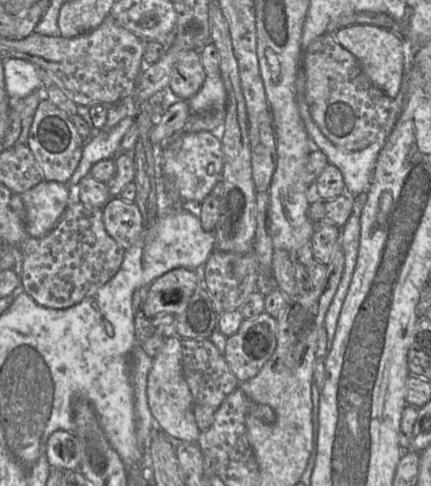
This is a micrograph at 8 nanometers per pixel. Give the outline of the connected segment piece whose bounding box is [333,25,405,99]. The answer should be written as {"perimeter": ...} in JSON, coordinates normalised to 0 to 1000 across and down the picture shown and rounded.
{"perimeter":[[[817,51],[773,68],[780,84],[835,130],[858,169],[907,204],[926,191],[937,146],[940,86],[910,66],[865,51]]]}

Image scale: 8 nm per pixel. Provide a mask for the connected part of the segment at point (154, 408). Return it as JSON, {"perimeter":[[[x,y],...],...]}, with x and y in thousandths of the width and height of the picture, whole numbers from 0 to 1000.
{"perimeter":[[[390,693],[371,726],[355,739],[341,780],[341,817],[364,881],[390,901],[457,912],[466,887],[450,856],[448,817],[425,770],[420,695]]]}

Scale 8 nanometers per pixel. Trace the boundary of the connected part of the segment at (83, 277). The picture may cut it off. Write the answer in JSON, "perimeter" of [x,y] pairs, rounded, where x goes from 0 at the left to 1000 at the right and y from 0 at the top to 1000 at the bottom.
{"perimeter":[[[165,414],[116,479],[95,490],[65,488],[49,504],[49,593],[86,626],[160,634],[216,607],[271,562],[290,514],[244,475],[237,430]]]}

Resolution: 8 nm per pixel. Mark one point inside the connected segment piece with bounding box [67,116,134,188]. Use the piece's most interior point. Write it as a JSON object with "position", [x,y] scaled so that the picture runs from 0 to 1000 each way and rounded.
{"position":[241,296]}

